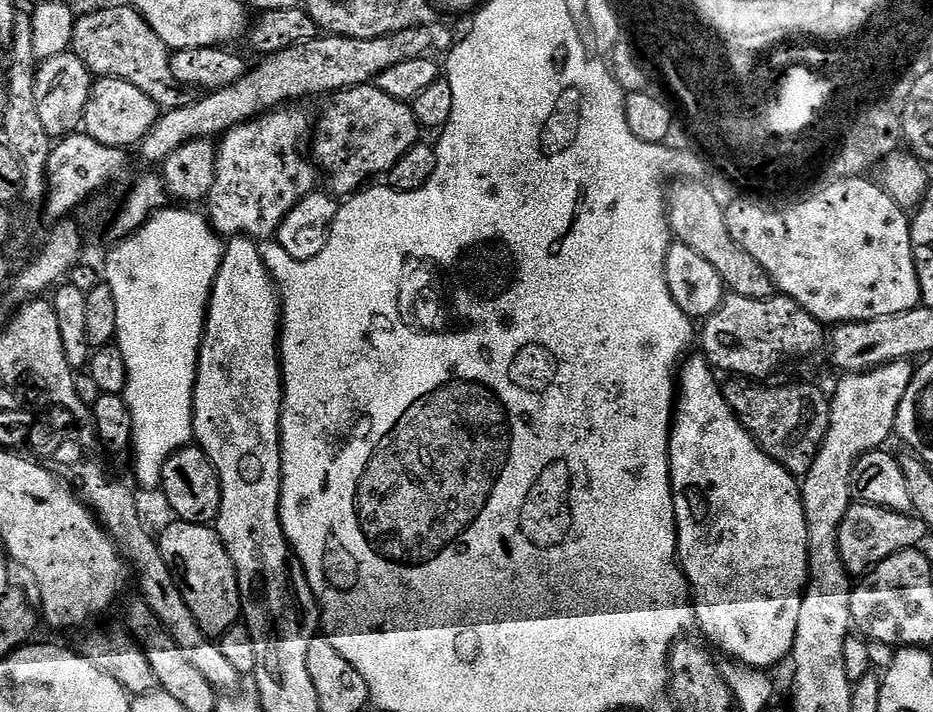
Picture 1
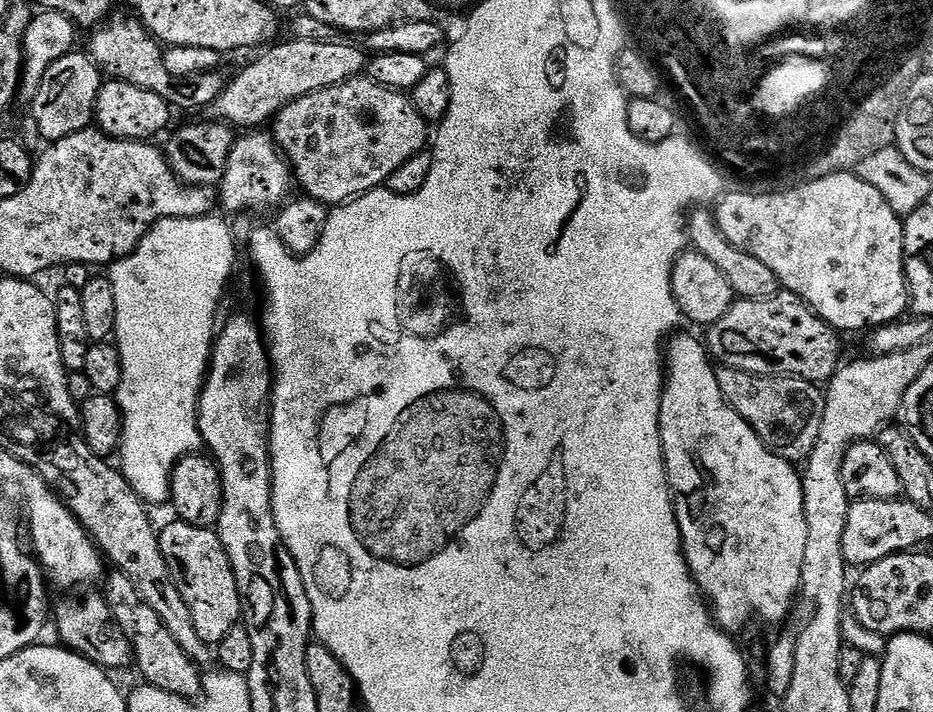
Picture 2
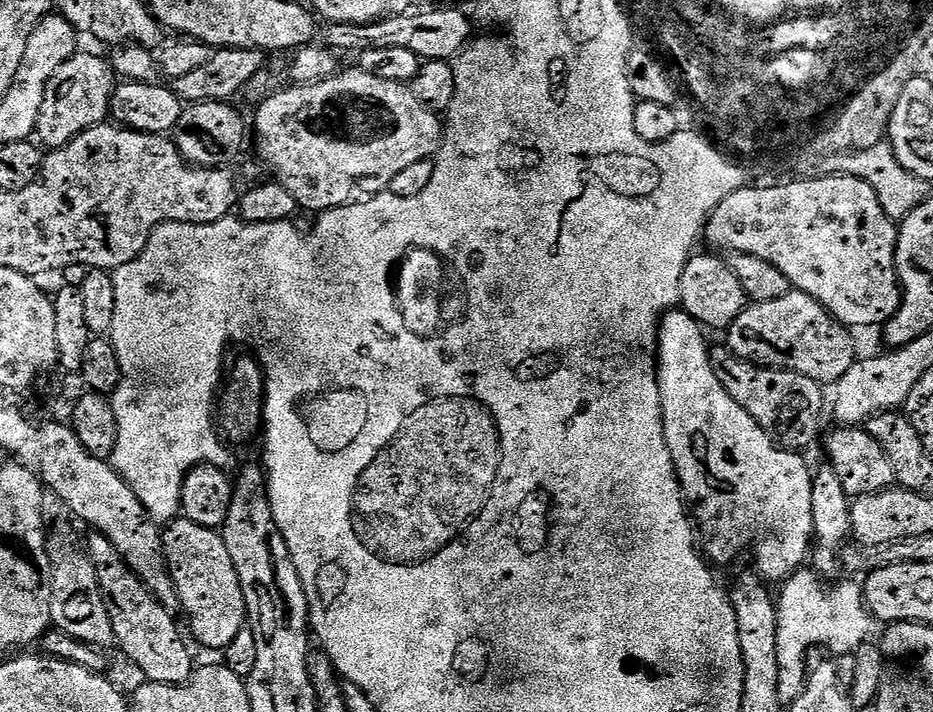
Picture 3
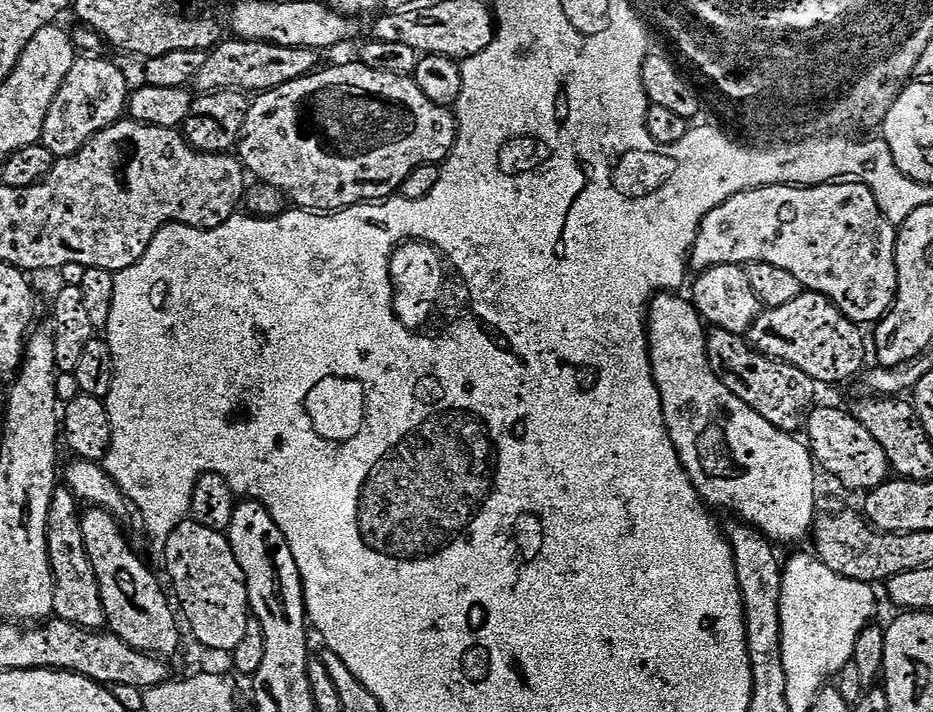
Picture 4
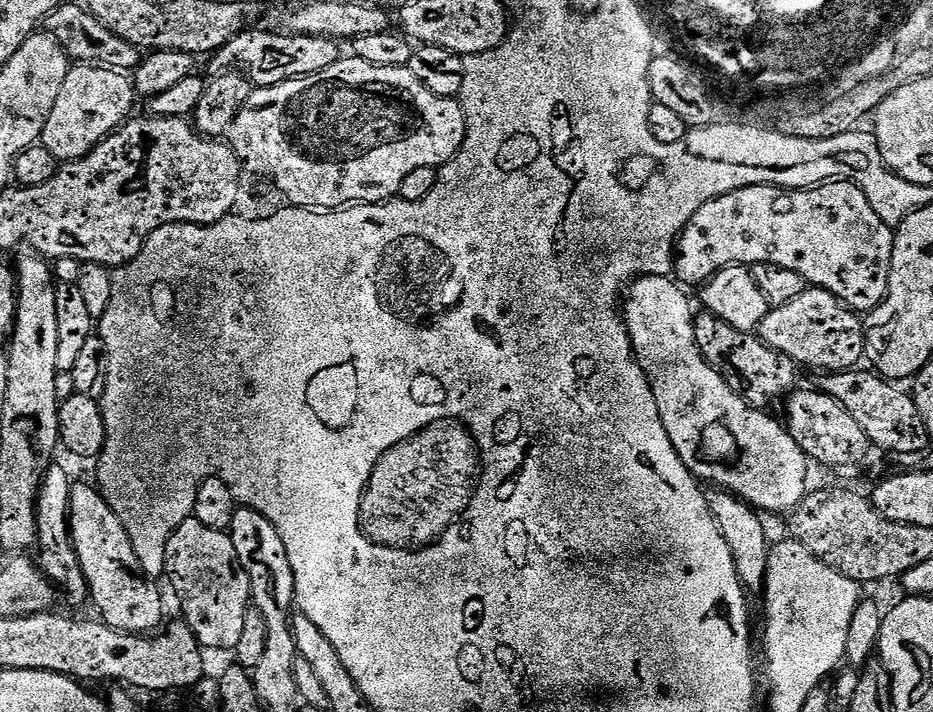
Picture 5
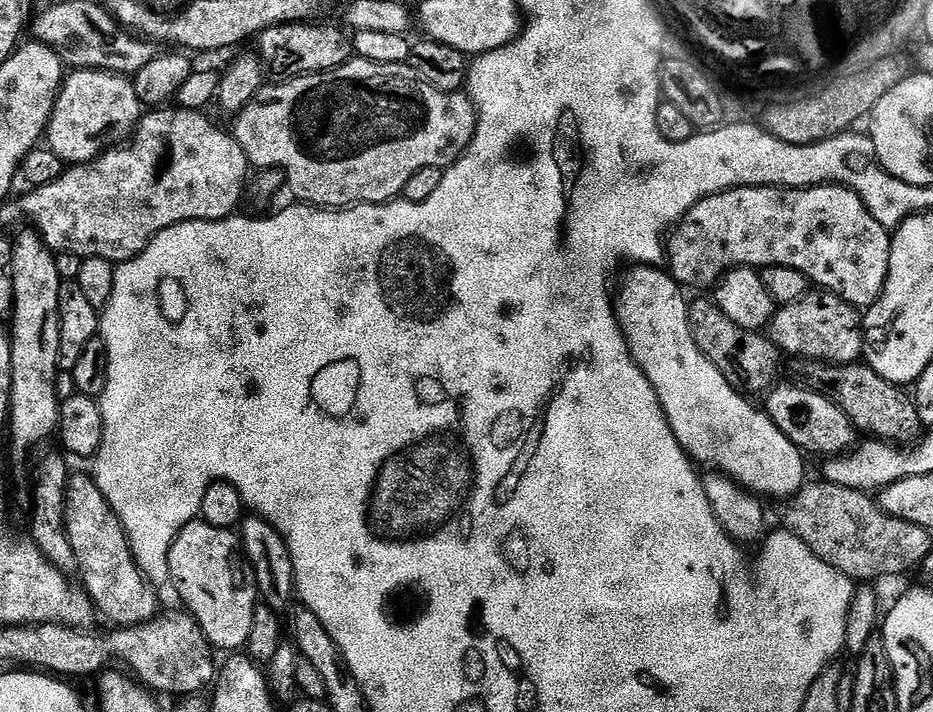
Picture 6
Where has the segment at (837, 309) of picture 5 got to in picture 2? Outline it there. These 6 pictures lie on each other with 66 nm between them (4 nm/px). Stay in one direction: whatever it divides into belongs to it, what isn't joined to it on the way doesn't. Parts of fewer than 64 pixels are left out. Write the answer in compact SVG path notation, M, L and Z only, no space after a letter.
M781 290L774 298L766 298L765 300L742 300L737 299L735 304L732 304L730 310L726 312L725 317L718 318L718 322L714 322L708 329L708 336L706 335L706 347L713 359L719 362L726 368L737 368L738 370L746 370L750 374L758 374L759 376L797 376L803 380L809 380L811 384L818 384L821 386L827 385L831 380L832 375L838 371L842 366L842 359L840 360L840 340L842 340L841 333L837 332L835 328L831 328L828 323L822 319L815 310L802 298L798 298L792 292Z

